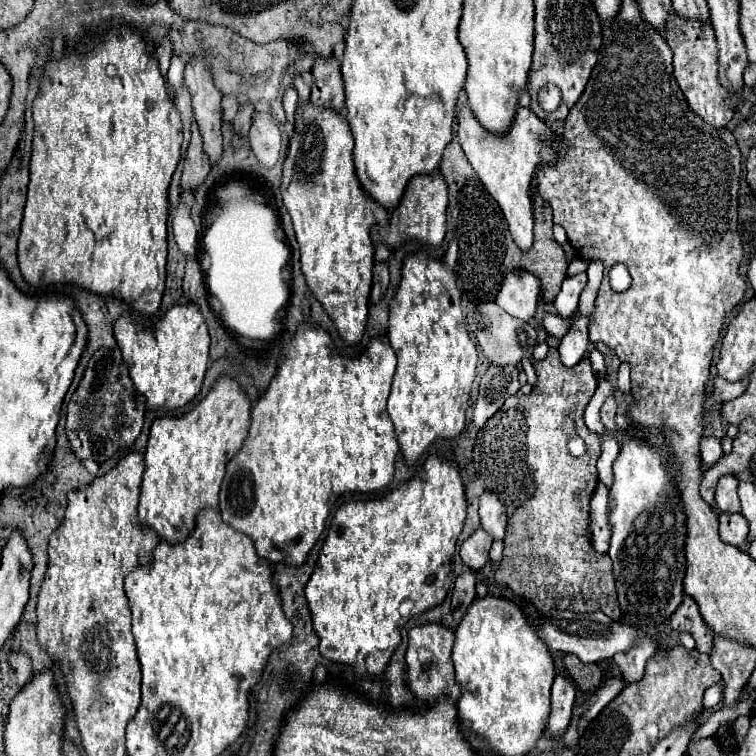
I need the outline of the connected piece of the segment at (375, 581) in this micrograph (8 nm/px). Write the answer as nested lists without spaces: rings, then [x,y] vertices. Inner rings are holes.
[[[429,454],[427,460],[417,468],[415,476],[407,482],[401,482],[397,488],[393,488],[391,492],[387,492],[385,496],[381,498],[373,498],[373,500],[349,500],[345,504],[341,504],[333,518],[331,518],[331,524],[329,524],[329,530],[327,530],[327,538],[325,538],[325,544],[319,552],[319,560],[317,560],[317,566],[305,586],[305,596],[307,596],[307,602],[309,602],[309,610],[311,610],[311,616],[313,616],[313,628],[317,632],[317,636],[321,638],[321,644],[319,644],[319,650],[325,658],[333,660],[333,662],[343,662],[347,666],[351,666],[355,670],[357,676],[379,676],[383,674],[383,670],[387,668],[387,662],[389,658],[393,656],[395,648],[399,646],[401,642],[401,626],[406,624],[410,618],[425,612],[427,608],[433,608],[433,606],[439,606],[445,596],[447,596],[447,590],[451,586],[451,556],[455,554],[455,542],[457,542],[457,536],[463,528],[463,522],[465,522],[465,516],[467,516],[467,504],[465,504],[465,488],[463,488],[463,480],[461,480],[461,474],[457,470],[457,466],[453,466],[451,462],[443,460],[441,456],[437,454]]]

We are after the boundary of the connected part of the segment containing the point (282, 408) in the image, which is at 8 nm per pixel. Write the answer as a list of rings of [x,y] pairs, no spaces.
[[[301,322],[297,326],[295,334],[283,344],[281,352],[283,352],[283,358],[281,358],[279,366],[277,366],[277,374],[273,376],[271,384],[261,394],[257,404],[251,408],[251,430],[249,430],[249,436],[247,436],[243,448],[227,464],[227,474],[223,478],[221,494],[219,494],[219,510],[223,514],[223,520],[231,528],[235,528],[239,532],[245,532],[245,534],[249,534],[253,538],[257,554],[261,558],[267,558],[273,564],[285,562],[285,564],[291,564],[291,566],[299,566],[299,564],[305,562],[309,550],[319,540],[319,536],[321,536],[321,532],[325,528],[325,520],[327,520],[335,500],[341,494],[347,494],[347,492],[375,492],[375,490],[385,488],[393,480],[393,472],[395,472],[393,464],[395,464],[395,456],[399,452],[399,444],[397,444],[393,422],[391,422],[385,406],[387,406],[387,396],[389,396],[389,390],[391,390],[391,380],[393,380],[393,374],[395,374],[397,358],[395,358],[395,352],[391,348],[391,344],[387,340],[383,340],[381,336],[369,340],[367,348],[363,350],[365,354],[357,354],[355,358],[339,354],[339,350],[333,344],[329,332],[325,328],[321,328],[317,324],[309,324],[309,322]]]

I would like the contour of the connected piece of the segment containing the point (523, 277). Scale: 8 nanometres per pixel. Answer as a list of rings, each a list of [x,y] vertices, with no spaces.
[[[517,268],[515,272],[509,270],[505,274],[497,294],[497,304],[513,318],[521,318],[523,322],[527,322],[537,310],[539,296],[541,280],[535,274]]]

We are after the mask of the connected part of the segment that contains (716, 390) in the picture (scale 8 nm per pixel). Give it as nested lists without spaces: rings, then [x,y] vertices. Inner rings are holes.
[[[717,376],[713,380],[713,390],[711,390],[711,398],[713,400],[719,400],[719,402],[727,402],[727,400],[733,400],[737,396],[741,396],[747,388],[749,380],[741,380],[741,382],[727,382],[725,378]]]

